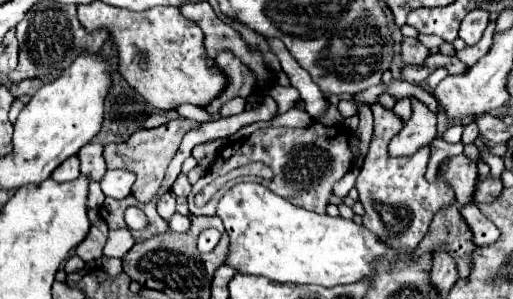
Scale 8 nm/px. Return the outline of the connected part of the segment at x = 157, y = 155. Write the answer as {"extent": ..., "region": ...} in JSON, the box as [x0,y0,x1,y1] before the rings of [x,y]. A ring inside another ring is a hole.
{"extent":[104,120,198,202],"region":[[[172,120],[168,124],[162,124],[158,128],[150,128],[150,130],[138,130],[134,132],[128,142],[122,144],[106,144],[104,146],[104,158],[106,158],[106,166],[108,168],[124,168],[128,172],[132,172],[136,176],[136,182],[132,186],[132,196],[138,202],[148,202],[158,194],[158,188],[162,184],[164,172],[168,168],[168,162],[172,158],[172,154],[176,154],[178,144],[182,140],[182,136],[192,128],[198,126],[194,120]]]}

